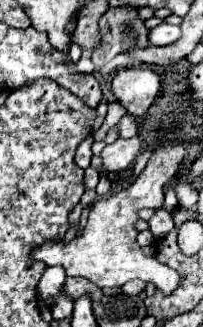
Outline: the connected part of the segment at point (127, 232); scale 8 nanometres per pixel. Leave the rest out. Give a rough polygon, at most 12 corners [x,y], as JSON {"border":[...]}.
{"border":[[166,138],[136,182],[96,198],[72,242],[30,258],[98,288],[180,274],[136,244],[140,208],[162,208],[186,150]]}

